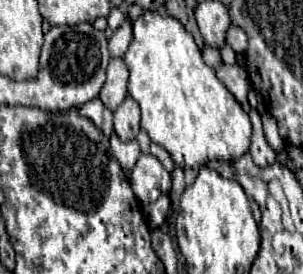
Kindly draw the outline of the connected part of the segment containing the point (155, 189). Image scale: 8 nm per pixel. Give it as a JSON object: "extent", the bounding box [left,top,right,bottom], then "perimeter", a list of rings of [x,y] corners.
{"extent":[130,153,170,205],"perimeter":[[[142,153],[132,169],[130,185],[134,195],[142,205],[156,201],[160,195],[168,195],[170,191],[170,173],[162,167],[162,163],[148,153]]]}

